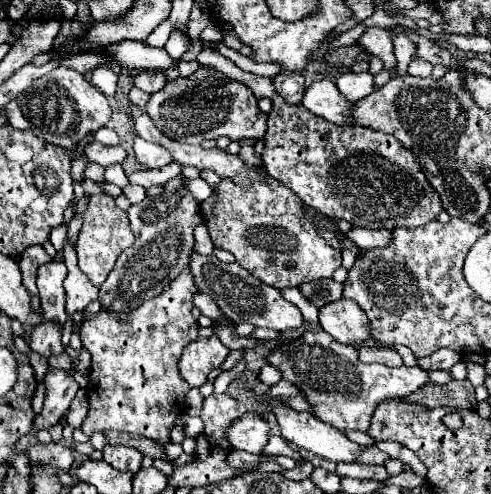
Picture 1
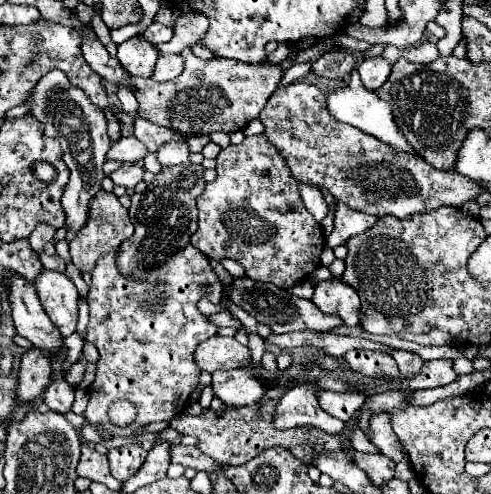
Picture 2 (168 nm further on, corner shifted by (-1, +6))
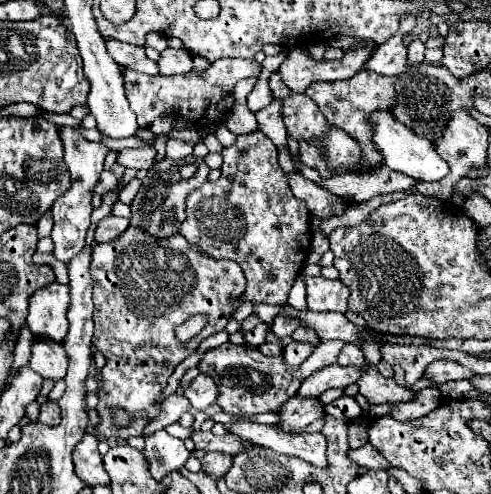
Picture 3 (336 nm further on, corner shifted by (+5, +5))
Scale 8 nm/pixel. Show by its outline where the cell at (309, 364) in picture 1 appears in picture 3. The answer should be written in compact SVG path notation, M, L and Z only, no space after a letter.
M435 360L427 366L427 370L423 374L433 384L445 384L445 382L451 382L451 380L463 380L463 378L473 376L471 370L467 370L461 364L451 362L451 360Z

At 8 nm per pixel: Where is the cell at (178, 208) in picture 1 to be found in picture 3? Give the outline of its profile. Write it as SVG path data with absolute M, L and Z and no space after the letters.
M189 156L181 162L165 158L155 168L147 170L141 188L131 202L131 226L141 226L149 236L157 238L169 238L173 234L179 234L179 226L185 222L185 200L191 190L199 188L207 180L207 174L209 166L203 162L203 158L195 156Z

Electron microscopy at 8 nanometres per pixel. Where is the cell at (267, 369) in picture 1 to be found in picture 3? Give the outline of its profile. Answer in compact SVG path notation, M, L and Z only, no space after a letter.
M289 342L283 348L283 360L289 366L299 366L301 362L305 362L305 358L315 350L315 346L311 344L301 344L301 342Z

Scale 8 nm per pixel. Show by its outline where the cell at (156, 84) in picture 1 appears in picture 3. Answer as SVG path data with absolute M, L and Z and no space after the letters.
M165 48L159 58L159 74L163 76L175 76L175 74L185 74L193 68L193 56L189 50L173 50Z

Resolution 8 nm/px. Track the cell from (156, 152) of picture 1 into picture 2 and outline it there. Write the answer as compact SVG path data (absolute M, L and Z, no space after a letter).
M179 139L179 141L169 141L165 145L159 147L157 151L157 159L161 165L179 165L179 163L185 163L189 159L191 151L189 151L189 145L185 139Z

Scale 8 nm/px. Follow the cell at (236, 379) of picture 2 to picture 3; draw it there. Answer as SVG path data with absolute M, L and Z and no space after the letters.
M199 374L191 382L191 386L185 390L185 396L189 398L189 402L191 402L191 406L195 410L205 410L213 402L217 402L217 398L219 398L219 386L213 382L211 376Z

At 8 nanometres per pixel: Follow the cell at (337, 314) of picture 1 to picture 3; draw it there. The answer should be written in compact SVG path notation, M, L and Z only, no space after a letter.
M323 276L305 278L307 284L307 306L315 312L347 312L349 288L341 280L327 280Z

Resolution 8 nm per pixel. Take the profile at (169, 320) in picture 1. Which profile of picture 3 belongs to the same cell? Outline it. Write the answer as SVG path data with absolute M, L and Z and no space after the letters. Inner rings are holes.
M129 226L119 238L107 244L93 246L91 256L91 276L93 276L93 304L95 304L95 336L93 346L105 356L107 364L101 368L101 382L97 388L99 404L97 412L101 422L97 424L97 434L103 438L121 438L127 440L131 436L141 436L143 428L161 414L161 402L163 402L163 390L167 388L167 378L173 374L175 366L183 362L189 354L199 348L199 344L209 338L211 334L217 334L225 328L231 312L235 308L229 304L229 298L239 298L245 290L245 276L237 262L229 260L215 260L207 254L201 254L197 246L189 244L181 234L173 238L149 238L145 236L145 230L137 230ZM203 314L207 316L207 326L189 342L179 342L175 336L177 326L181 326L187 318ZM121 406L129 410L131 414L145 412L145 418L135 418L135 422L129 428L115 428L111 408Z

